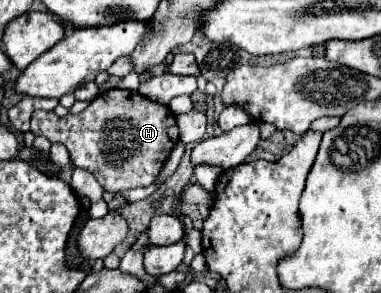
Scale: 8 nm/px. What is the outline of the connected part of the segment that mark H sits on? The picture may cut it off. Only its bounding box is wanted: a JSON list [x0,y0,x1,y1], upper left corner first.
[31,89,179,193]

